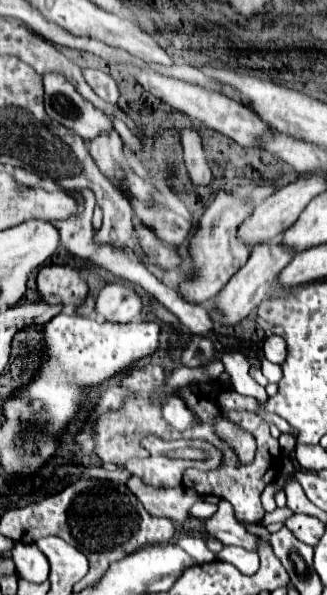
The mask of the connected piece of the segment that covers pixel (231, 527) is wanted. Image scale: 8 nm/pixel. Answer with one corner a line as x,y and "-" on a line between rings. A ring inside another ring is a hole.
220,499
218,503
218,511
208,517
208,519
202,519
204,523
204,529
208,535
216,537
220,543
224,545
240,545
248,551
256,551
256,545
258,545
258,537
248,533
246,527
234,517
234,509
228,501

